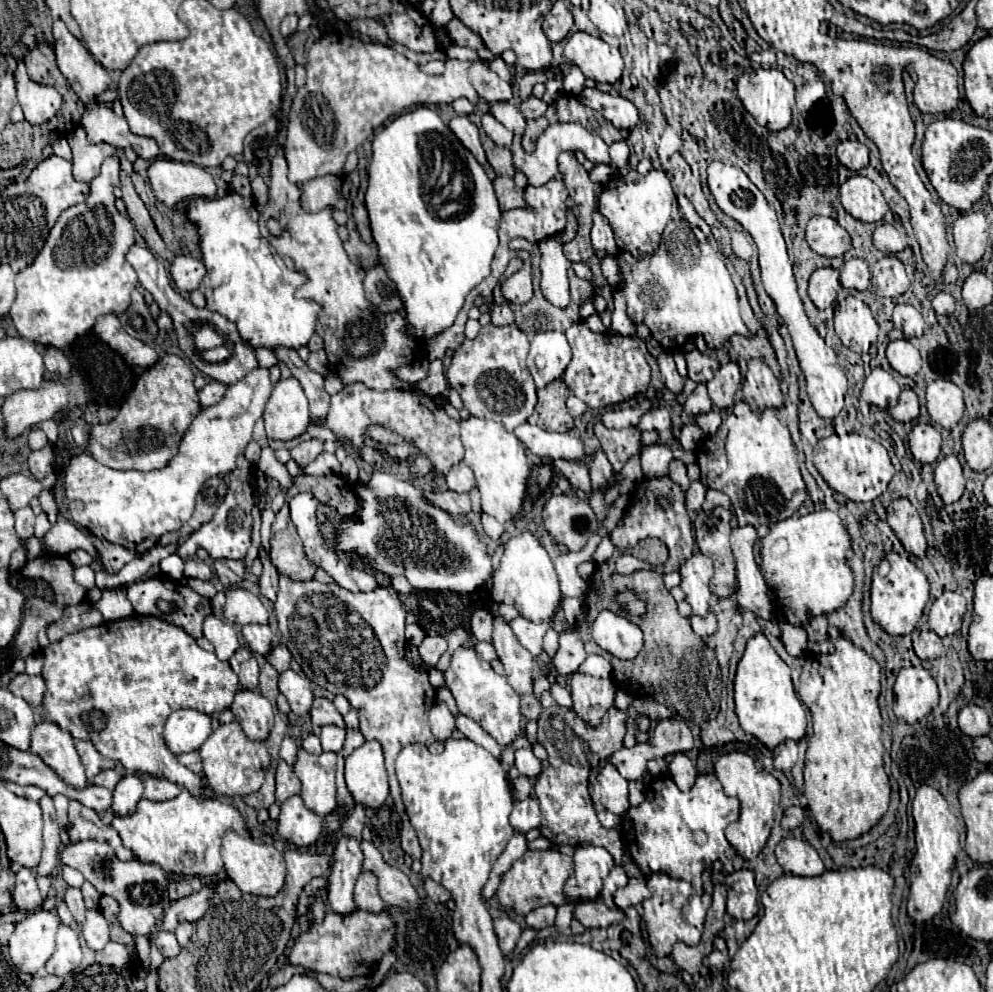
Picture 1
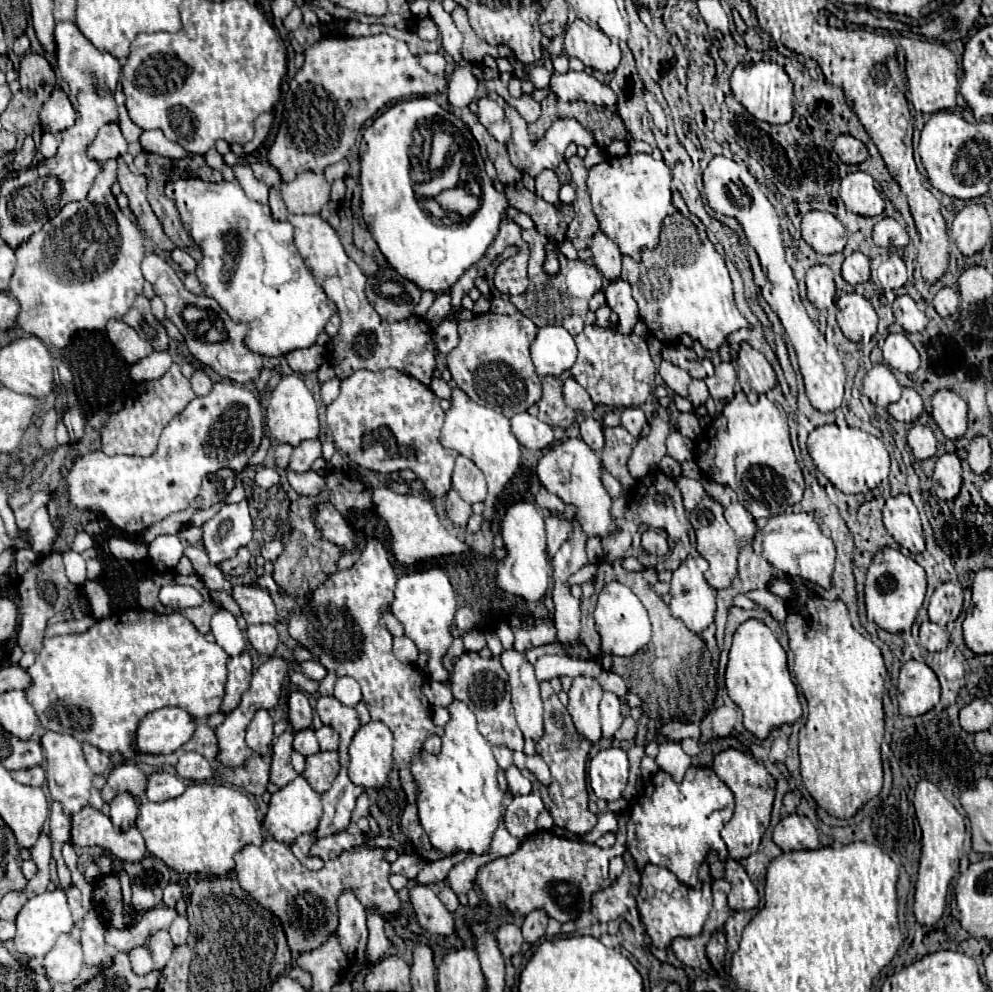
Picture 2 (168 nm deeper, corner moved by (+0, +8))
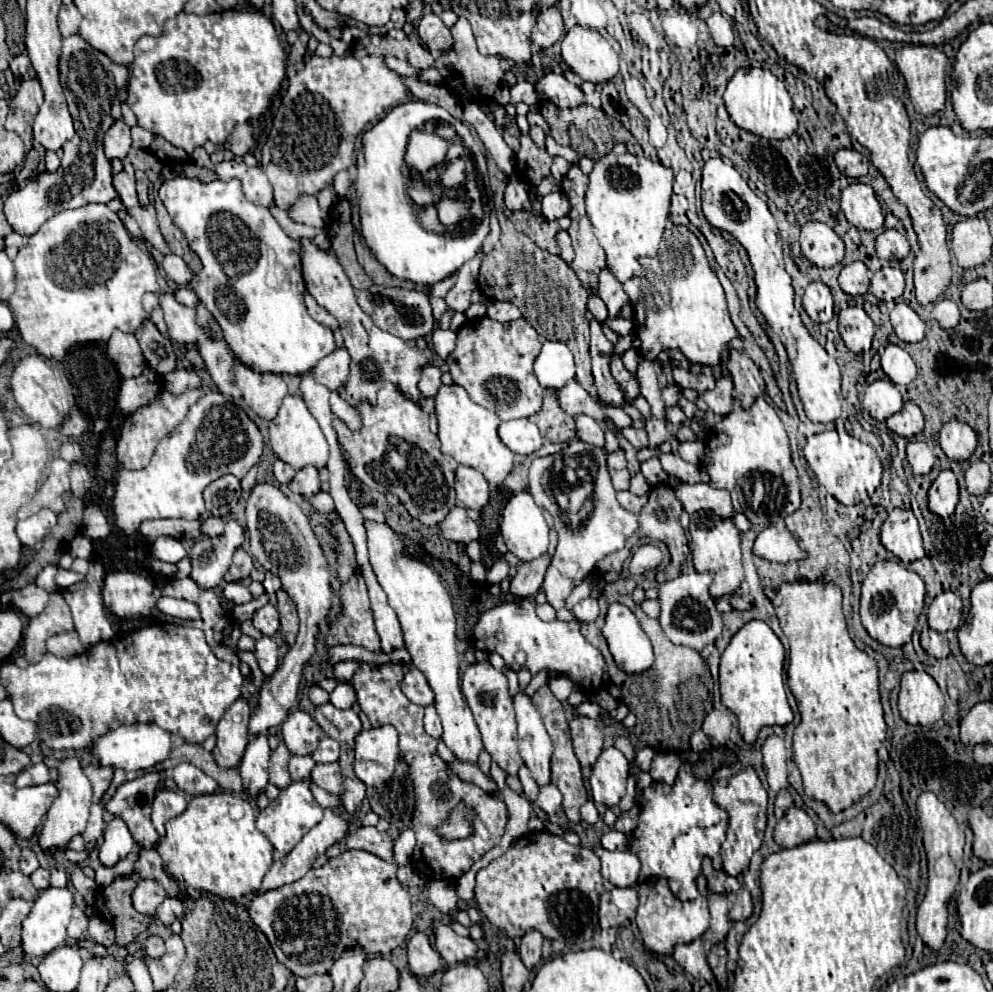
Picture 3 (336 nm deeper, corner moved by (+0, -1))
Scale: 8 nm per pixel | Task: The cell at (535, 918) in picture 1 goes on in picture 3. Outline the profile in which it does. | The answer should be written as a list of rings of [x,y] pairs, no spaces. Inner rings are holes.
[[[530,931],[522,937],[520,941],[520,947],[518,947],[518,953],[520,953],[520,959],[522,963],[532,971],[538,963],[540,963],[540,949],[542,949],[542,935],[538,931]]]

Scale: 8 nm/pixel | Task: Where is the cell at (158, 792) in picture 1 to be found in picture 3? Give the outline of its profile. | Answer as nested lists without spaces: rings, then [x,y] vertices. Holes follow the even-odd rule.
[[[162,789],[156,793],[156,799],[154,799],[154,807],[152,807],[152,823],[156,827],[156,831],[164,837],[166,829],[164,825],[178,817],[180,813],[184,813],[188,801],[182,793],[176,793],[176,791],[168,791],[168,789]]]

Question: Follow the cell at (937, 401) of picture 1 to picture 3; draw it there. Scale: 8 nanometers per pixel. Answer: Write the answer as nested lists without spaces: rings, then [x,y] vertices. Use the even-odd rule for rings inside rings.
[[[948,421],[940,429],[940,447],[952,461],[968,461],[976,451],[976,433],[968,423]]]

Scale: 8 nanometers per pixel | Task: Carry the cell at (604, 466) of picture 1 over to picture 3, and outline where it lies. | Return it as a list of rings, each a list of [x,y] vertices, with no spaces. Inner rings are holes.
[[[588,415],[576,417],[576,433],[582,441],[586,441],[590,445],[596,445],[596,447],[604,445],[604,427]]]

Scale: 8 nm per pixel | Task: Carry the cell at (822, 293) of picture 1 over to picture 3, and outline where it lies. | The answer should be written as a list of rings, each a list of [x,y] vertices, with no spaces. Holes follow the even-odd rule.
[[[814,281],[806,287],[802,305],[804,305],[804,311],[808,313],[808,317],[816,323],[828,323],[834,315],[832,313],[832,307],[834,307],[832,293],[822,281]]]

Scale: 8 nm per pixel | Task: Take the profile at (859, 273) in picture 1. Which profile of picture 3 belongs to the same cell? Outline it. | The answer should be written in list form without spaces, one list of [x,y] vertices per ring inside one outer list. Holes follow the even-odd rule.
[[[854,261],[842,267],[838,283],[848,295],[866,295],[870,289],[870,271],[862,261]]]

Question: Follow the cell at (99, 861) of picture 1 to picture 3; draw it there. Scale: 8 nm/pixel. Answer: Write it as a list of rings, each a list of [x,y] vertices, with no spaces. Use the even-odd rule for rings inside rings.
[[[144,879],[138,883],[138,887],[134,889],[132,893],[132,903],[134,903],[134,909],[144,913],[144,915],[154,915],[156,913],[156,907],[166,899],[166,893],[164,889],[156,883],[156,881],[150,881],[150,879]]]

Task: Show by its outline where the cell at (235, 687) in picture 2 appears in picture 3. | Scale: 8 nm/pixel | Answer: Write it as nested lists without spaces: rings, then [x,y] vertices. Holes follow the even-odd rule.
[[[242,697],[220,719],[218,729],[216,729],[218,743],[212,751],[218,767],[230,769],[230,767],[240,765],[244,749],[250,741],[250,737],[246,733],[248,719],[250,719],[250,707]]]

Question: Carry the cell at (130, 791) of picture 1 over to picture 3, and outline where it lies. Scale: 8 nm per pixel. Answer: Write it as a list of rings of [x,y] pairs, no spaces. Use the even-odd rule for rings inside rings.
[[[112,819],[104,831],[104,843],[98,849],[98,859],[104,867],[114,867],[134,847],[134,839],[122,819]]]

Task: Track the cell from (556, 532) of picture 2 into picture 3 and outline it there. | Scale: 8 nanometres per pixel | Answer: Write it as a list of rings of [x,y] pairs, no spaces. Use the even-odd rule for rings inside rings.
[[[536,561],[536,563],[522,563],[522,565],[518,565],[518,571],[516,571],[514,579],[510,581],[510,593],[516,595],[516,597],[536,595],[538,589],[542,587],[548,563],[550,561]]]

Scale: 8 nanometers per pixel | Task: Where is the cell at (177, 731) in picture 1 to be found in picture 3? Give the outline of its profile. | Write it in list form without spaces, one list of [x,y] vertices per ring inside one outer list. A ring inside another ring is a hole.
[[[122,725],[118,729],[112,729],[110,733],[104,733],[90,745],[90,753],[96,757],[98,765],[102,767],[114,767],[114,769],[124,769],[124,771],[138,771],[138,769],[148,769],[164,759],[168,759],[172,747],[172,735],[158,725]]]

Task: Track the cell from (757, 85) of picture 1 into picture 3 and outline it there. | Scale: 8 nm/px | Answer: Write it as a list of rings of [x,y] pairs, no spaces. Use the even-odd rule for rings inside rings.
[[[738,69],[724,91],[724,103],[730,119],[744,131],[766,139],[788,139],[798,127],[792,111],[792,99],[786,85],[768,69]]]

